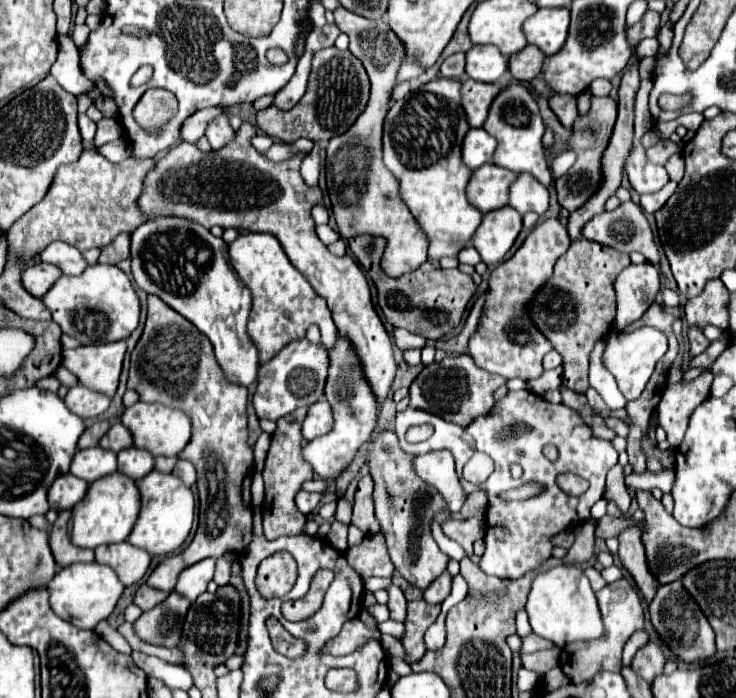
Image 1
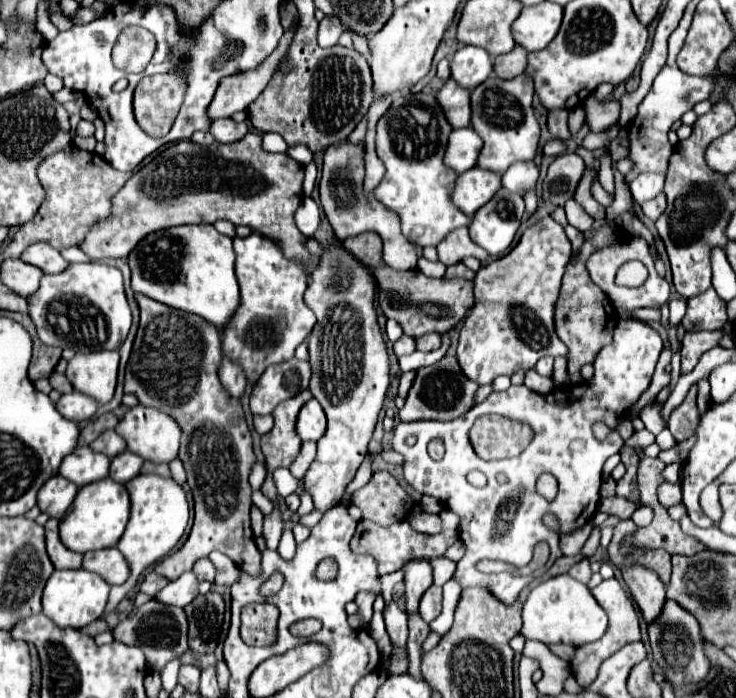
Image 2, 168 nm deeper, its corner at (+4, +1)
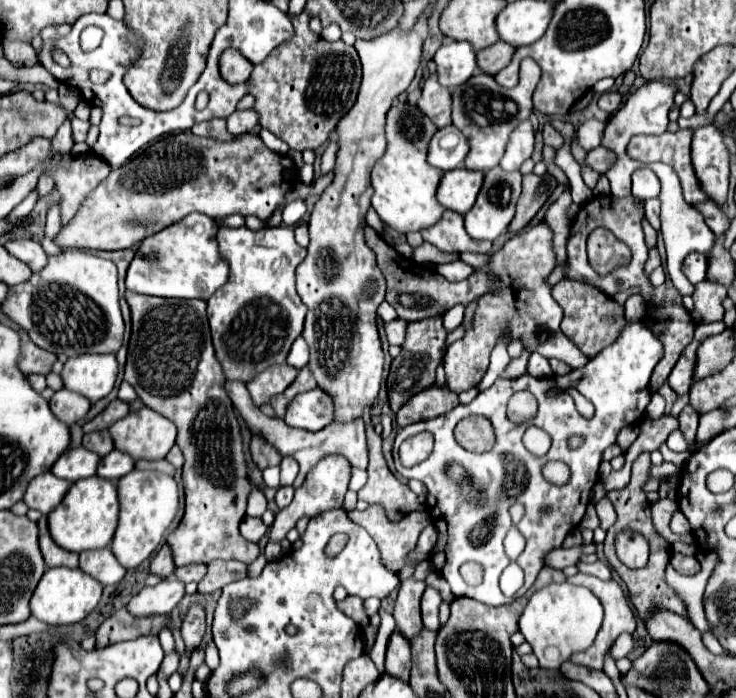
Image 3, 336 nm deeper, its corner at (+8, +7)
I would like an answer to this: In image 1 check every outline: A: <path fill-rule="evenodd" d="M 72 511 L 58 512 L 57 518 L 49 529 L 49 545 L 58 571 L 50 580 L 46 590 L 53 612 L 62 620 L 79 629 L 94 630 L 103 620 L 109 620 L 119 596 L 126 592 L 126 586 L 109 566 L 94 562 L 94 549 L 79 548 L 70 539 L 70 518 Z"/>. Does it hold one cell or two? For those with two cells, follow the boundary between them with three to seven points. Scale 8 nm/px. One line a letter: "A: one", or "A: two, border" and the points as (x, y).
A: two, border (93, 561), (79, 561), (59, 568)

